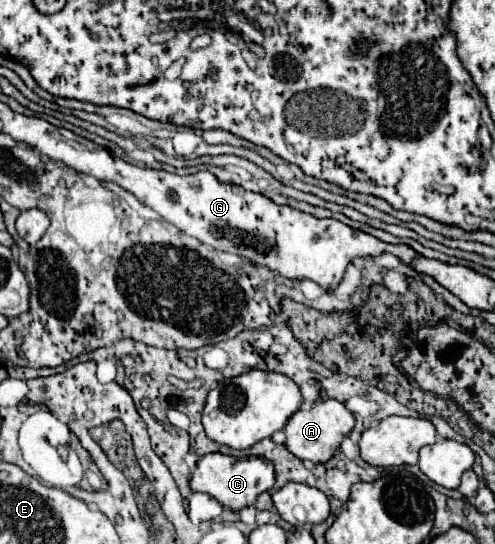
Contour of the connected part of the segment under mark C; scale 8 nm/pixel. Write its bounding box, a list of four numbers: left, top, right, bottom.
[191,454,275,510]

